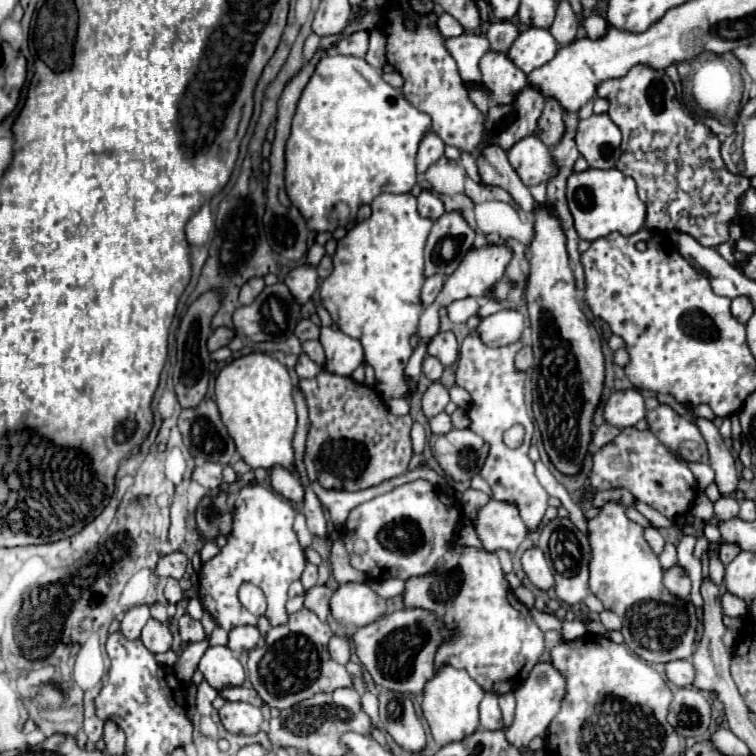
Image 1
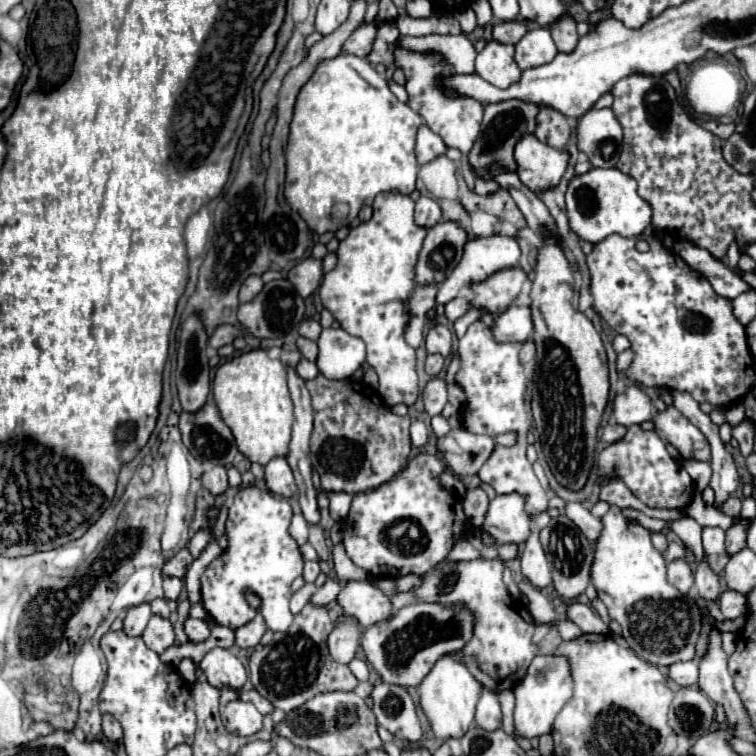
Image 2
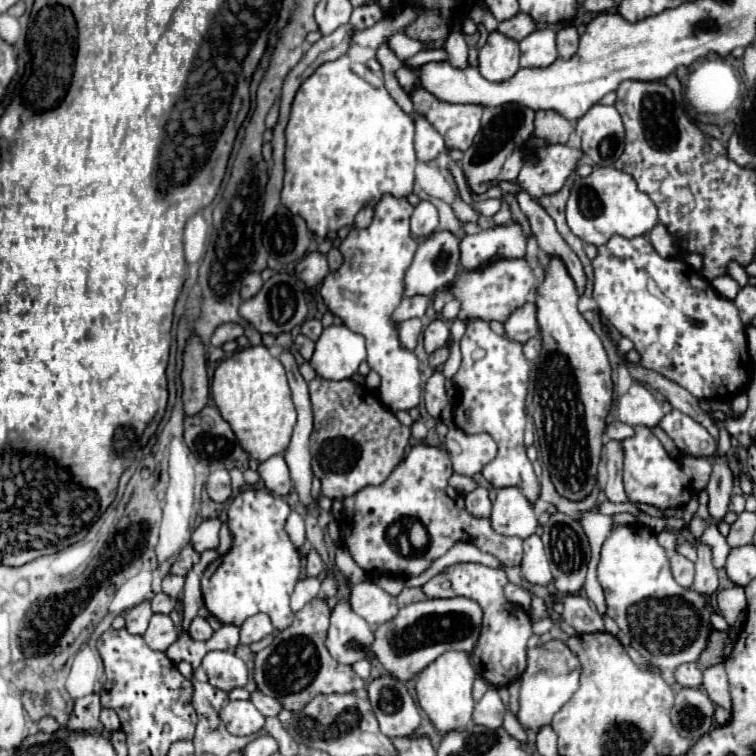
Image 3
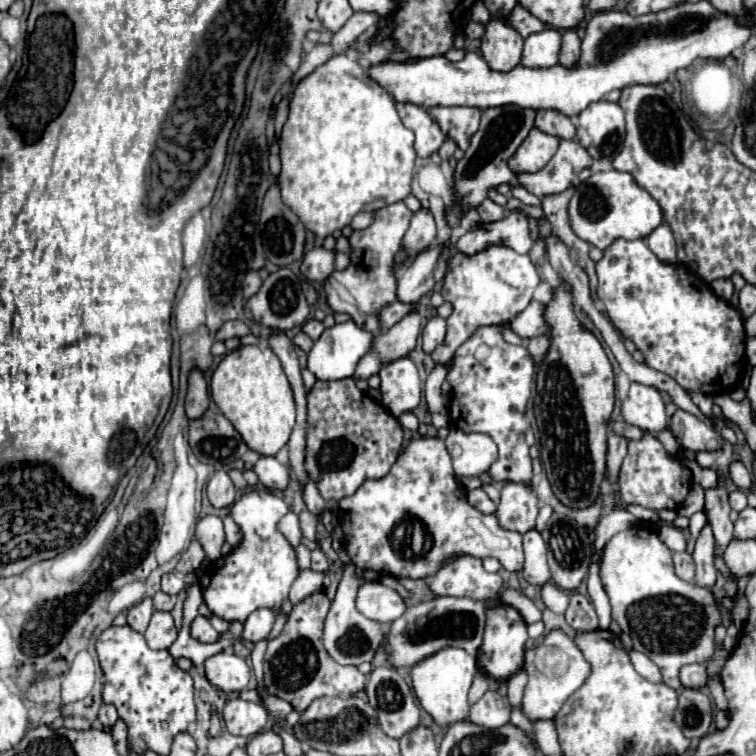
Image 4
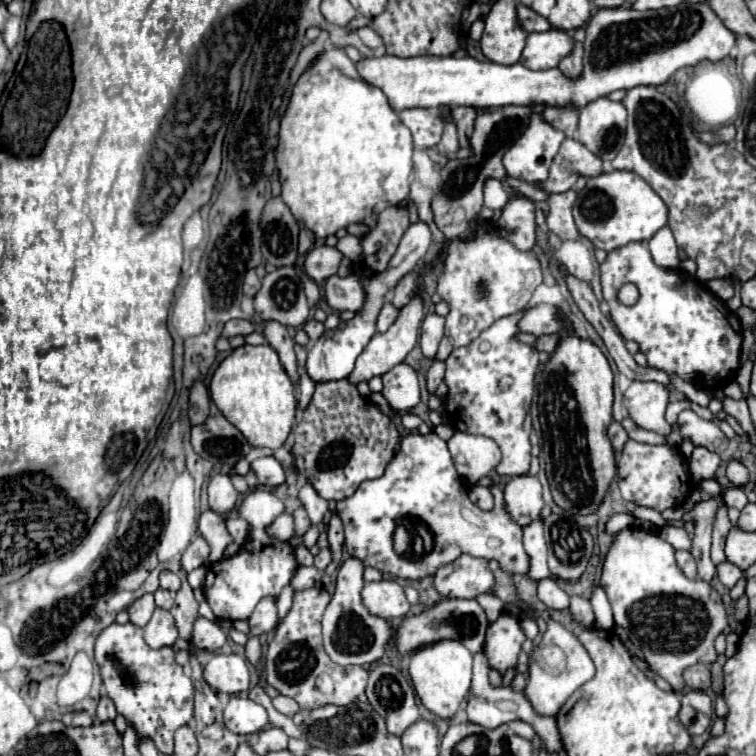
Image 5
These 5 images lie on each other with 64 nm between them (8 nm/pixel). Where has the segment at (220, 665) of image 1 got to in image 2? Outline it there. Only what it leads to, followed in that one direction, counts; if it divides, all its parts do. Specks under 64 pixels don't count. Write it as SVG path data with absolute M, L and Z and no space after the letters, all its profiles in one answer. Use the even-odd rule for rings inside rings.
M224 648L210 650L202 658L200 668L206 674L208 682L220 690L222 688L242 688L248 678L244 664L236 658L234 652L224 650Z

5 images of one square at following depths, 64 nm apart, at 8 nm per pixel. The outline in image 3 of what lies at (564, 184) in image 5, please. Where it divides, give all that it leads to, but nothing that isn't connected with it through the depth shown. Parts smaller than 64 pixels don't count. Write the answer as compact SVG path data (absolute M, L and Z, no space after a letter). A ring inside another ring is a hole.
M556 144L538 150L540 162L524 162L516 182L532 196L540 198L544 194L558 192L568 176L578 168L582 160L582 150L568 148L566 144Z

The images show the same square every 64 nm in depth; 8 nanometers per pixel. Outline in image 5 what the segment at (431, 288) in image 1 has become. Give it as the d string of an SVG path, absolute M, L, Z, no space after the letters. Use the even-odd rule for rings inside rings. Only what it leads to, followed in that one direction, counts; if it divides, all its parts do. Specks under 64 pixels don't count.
M386 302L378 314L378 324L376 324L378 332L386 332L388 326L396 320L396 316L398 316L398 308L394 308L390 302Z

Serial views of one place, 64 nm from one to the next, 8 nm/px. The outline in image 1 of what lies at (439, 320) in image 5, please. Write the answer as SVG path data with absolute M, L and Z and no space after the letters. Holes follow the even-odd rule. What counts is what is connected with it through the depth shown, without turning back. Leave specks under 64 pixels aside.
M438 332L430 342L428 342L428 354L436 356L444 366L450 366L458 358L458 344L452 332Z

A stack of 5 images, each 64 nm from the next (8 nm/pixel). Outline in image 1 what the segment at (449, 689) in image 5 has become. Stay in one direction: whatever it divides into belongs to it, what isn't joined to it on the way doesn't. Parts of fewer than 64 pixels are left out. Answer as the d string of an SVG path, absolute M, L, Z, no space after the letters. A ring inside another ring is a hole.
M444 664L436 670L432 680L424 684L422 692L422 712L424 718L430 724L434 740L444 746L456 740L462 740L464 736L472 734L478 728L478 704L484 698L484 690L468 676L468 672L452 668L450 664Z

